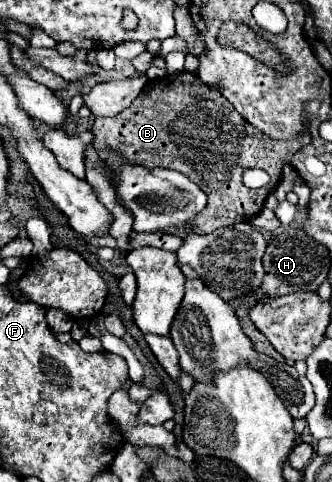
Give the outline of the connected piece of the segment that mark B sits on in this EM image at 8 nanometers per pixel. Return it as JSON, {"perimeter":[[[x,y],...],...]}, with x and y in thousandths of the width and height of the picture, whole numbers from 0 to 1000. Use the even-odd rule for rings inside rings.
{"perimeter":[[[560,149],[446,170],[373,232],[343,245],[289,245],[277,278],[277,299],[295,307],[301,324],[307,307],[319,307],[355,315],[367,336],[434,349],[518,349],[590,378],[627,402],[627,427],[566,461],[566,473],[590,485],[639,485],[657,473],[759,456],[795,432],[801,407],[843,378],[849,349],[880,332],[886,311],[934,295],[928,274],[886,290],[807,286],[777,266],[735,253],[711,224],[651,187],[614,174],[560,187]],[[578,191],[614,195],[627,207],[590,216],[572,199]],[[747,349],[801,353],[819,365],[813,382],[783,394],[747,394],[729,382],[729,357]]]}

